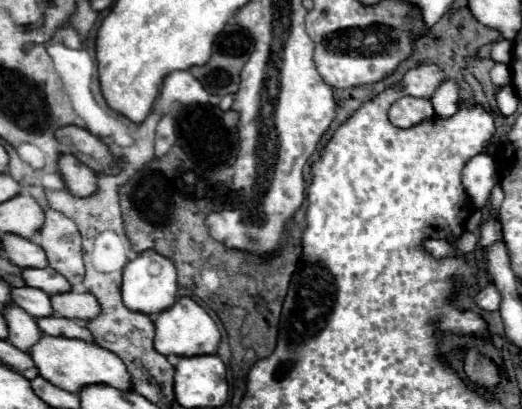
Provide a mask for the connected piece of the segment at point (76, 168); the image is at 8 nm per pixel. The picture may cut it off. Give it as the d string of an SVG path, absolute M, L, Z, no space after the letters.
M74 155L58 157L58 171L64 179L66 189L76 197L86 197L96 189L96 175L90 167L80 163Z

